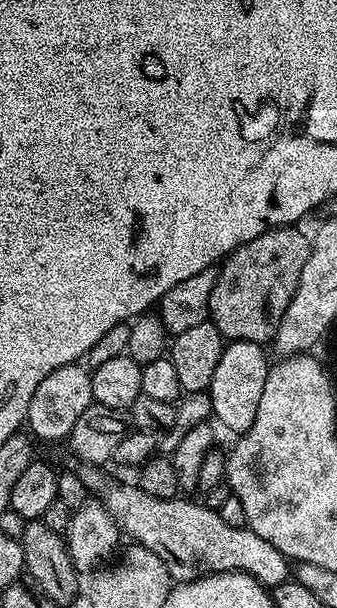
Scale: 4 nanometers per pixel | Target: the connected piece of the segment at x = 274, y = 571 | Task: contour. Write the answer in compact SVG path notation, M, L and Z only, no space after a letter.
M79 462L73 473L82 480L85 489L102 502L126 537L128 534L138 545L161 556L165 568L176 583L192 582L207 574L224 574L234 570L253 576L268 588L284 585L288 581L287 557L277 552L269 540L261 540L261 536L252 530L225 524L218 510L210 510L198 501L186 502L183 496L149 496L149 492L140 490L138 485L126 486L123 482L106 478L100 467L90 466L87 462Z

